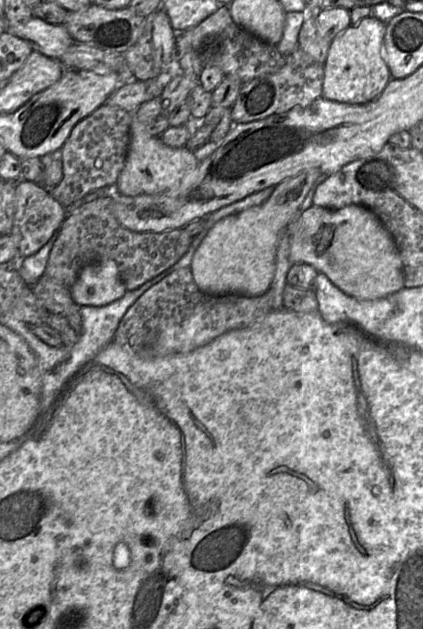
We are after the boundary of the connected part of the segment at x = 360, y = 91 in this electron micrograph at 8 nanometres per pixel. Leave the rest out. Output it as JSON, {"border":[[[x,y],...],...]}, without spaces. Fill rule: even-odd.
{"border":[[[373,16],[349,25],[331,42],[324,62],[322,98],[347,104],[364,104],[376,99],[392,80],[383,59],[385,23]]]}

